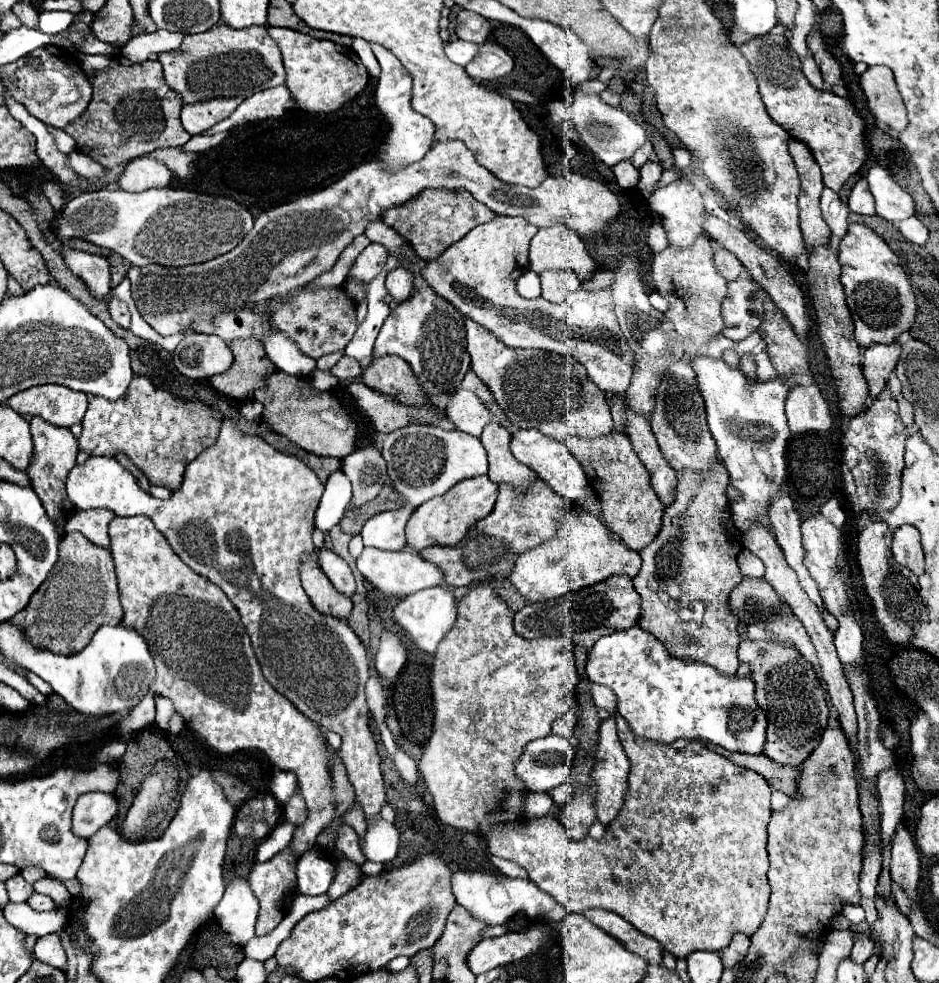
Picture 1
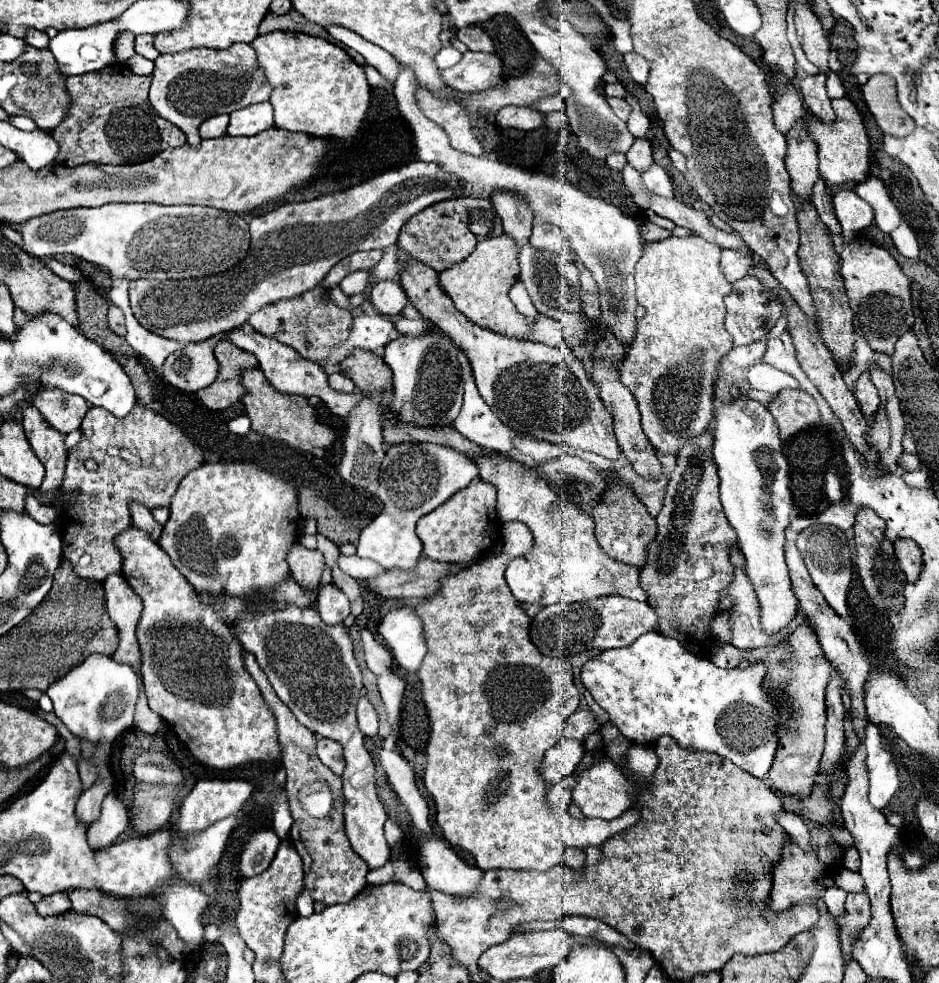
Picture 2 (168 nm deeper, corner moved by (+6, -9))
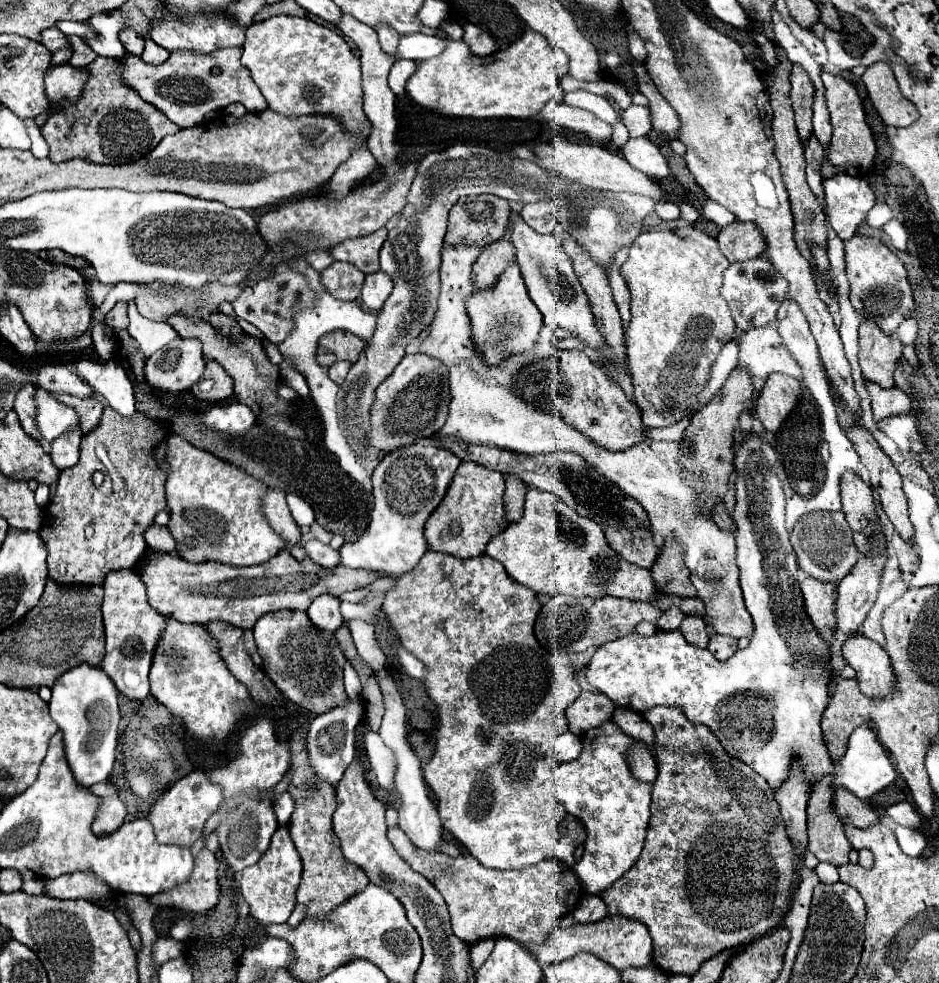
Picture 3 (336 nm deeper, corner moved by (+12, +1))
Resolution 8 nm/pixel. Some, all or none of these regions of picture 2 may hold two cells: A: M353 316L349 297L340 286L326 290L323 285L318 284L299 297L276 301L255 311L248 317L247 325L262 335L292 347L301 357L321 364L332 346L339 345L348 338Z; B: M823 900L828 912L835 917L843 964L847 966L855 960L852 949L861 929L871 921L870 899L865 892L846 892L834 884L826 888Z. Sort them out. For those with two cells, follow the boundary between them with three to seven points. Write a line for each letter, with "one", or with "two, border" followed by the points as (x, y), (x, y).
A: two, border (327, 289), (328, 296), (337, 305), (350, 310)
B: two, border (847, 892), (844, 901), (844, 912), (835, 918)

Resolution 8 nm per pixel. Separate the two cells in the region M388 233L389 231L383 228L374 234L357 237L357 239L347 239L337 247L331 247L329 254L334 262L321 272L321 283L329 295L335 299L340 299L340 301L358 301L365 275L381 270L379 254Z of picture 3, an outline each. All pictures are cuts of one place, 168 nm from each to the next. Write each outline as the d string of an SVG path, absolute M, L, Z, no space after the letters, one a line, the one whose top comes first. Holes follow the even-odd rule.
M383 228L365 237L347 239L337 247L331 247L329 254L334 259L334 262L351 263L365 275L374 273L381 270L379 254L388 233L389 231Z
M336 261L321 272L321 283L335 299L355 302L361 295L365 274L351 263Z

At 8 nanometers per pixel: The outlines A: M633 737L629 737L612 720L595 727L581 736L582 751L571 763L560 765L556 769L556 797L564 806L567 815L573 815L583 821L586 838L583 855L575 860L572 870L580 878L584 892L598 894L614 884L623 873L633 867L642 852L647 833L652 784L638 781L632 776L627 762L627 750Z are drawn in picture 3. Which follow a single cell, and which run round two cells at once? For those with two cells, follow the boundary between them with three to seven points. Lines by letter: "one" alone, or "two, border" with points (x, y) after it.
A: one

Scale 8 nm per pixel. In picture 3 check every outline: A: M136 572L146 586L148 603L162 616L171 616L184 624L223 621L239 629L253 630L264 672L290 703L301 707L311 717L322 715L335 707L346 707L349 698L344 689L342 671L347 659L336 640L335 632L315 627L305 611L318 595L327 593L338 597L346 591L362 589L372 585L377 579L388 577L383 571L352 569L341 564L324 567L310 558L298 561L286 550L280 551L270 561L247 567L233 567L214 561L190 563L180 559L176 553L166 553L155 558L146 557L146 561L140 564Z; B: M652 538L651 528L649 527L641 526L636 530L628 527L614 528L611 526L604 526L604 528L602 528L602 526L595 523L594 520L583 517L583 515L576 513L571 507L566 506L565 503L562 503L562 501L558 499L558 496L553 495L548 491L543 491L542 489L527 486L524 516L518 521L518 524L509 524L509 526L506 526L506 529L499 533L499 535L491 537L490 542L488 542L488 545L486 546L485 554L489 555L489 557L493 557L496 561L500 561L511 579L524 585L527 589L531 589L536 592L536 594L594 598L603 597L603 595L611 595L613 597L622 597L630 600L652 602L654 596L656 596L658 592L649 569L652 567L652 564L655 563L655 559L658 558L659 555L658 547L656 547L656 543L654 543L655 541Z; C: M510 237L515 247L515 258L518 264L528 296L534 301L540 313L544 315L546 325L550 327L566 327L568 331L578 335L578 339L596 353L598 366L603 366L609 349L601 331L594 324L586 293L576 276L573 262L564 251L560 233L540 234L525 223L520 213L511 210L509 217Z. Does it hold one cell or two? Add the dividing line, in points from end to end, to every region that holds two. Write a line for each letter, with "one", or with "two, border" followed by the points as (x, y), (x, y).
A: two, border (304, 612), (297, 609), (282, 609), (268, 612), (253, 625), (253, 629)
B: two, border (603, 528), (607, 544), (617, 554), (634, 564), (648, 569)
C: one

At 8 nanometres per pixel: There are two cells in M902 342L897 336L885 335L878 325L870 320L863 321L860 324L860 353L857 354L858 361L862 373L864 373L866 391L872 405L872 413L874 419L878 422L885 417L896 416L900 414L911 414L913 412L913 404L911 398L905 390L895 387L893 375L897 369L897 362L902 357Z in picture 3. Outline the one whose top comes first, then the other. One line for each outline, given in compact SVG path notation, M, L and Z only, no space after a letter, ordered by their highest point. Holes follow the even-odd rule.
M870 320L860 324L860 353L857 354L865 378L885 390L895 386L893 375L897 362L902 357L902 342L897 336L885 335L878 325Z
M869 378L865 380L872 413L874 413L873 416L877 422L885 419L885 417L913 412L911 398L905 390L895 386L891 390L885 390Z

